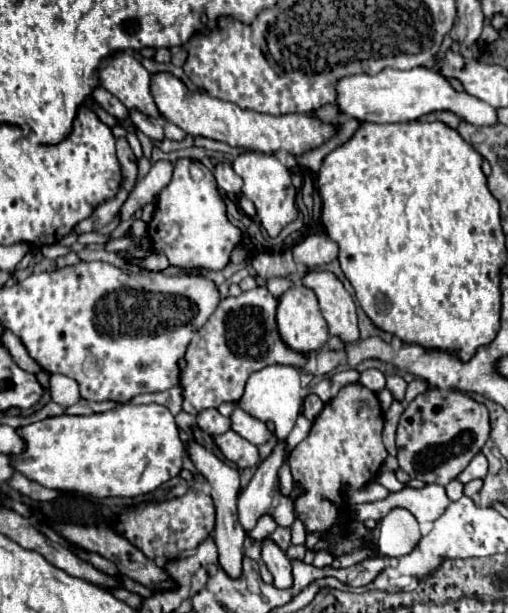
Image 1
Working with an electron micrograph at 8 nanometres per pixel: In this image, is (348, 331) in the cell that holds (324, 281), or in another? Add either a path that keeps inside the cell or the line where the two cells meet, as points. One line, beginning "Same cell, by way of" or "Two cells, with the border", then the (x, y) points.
Same cell, by way of (333, 299), (344, 320)

